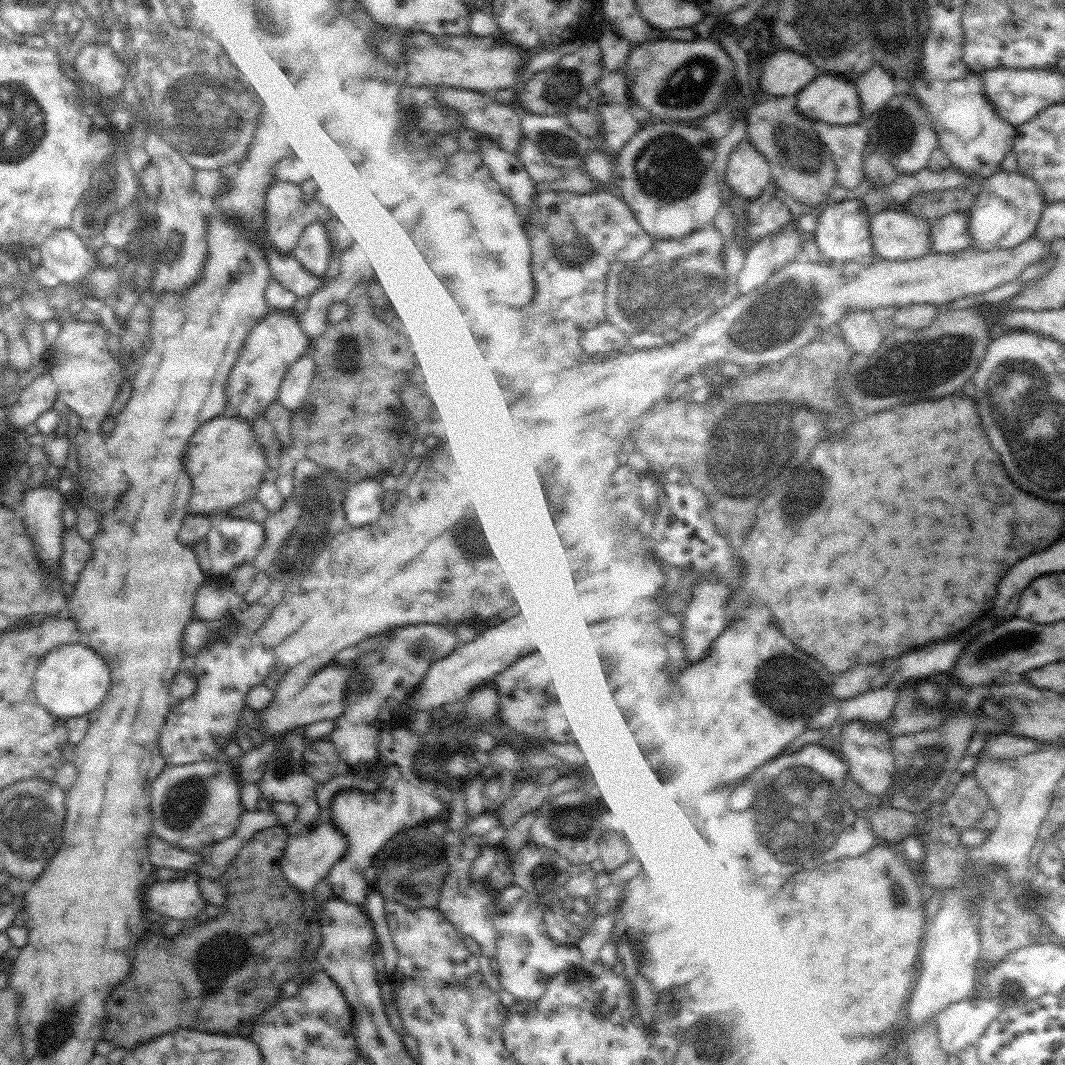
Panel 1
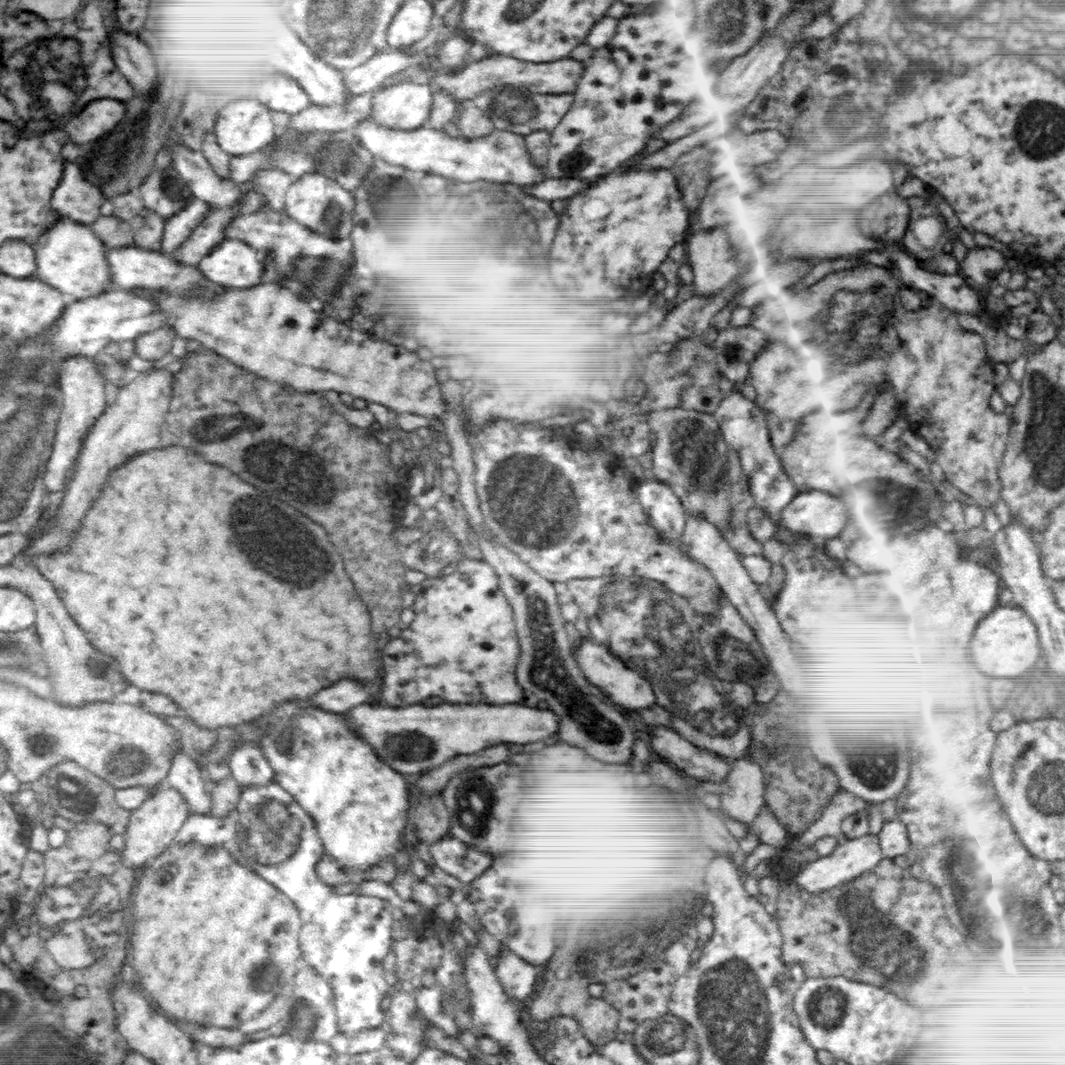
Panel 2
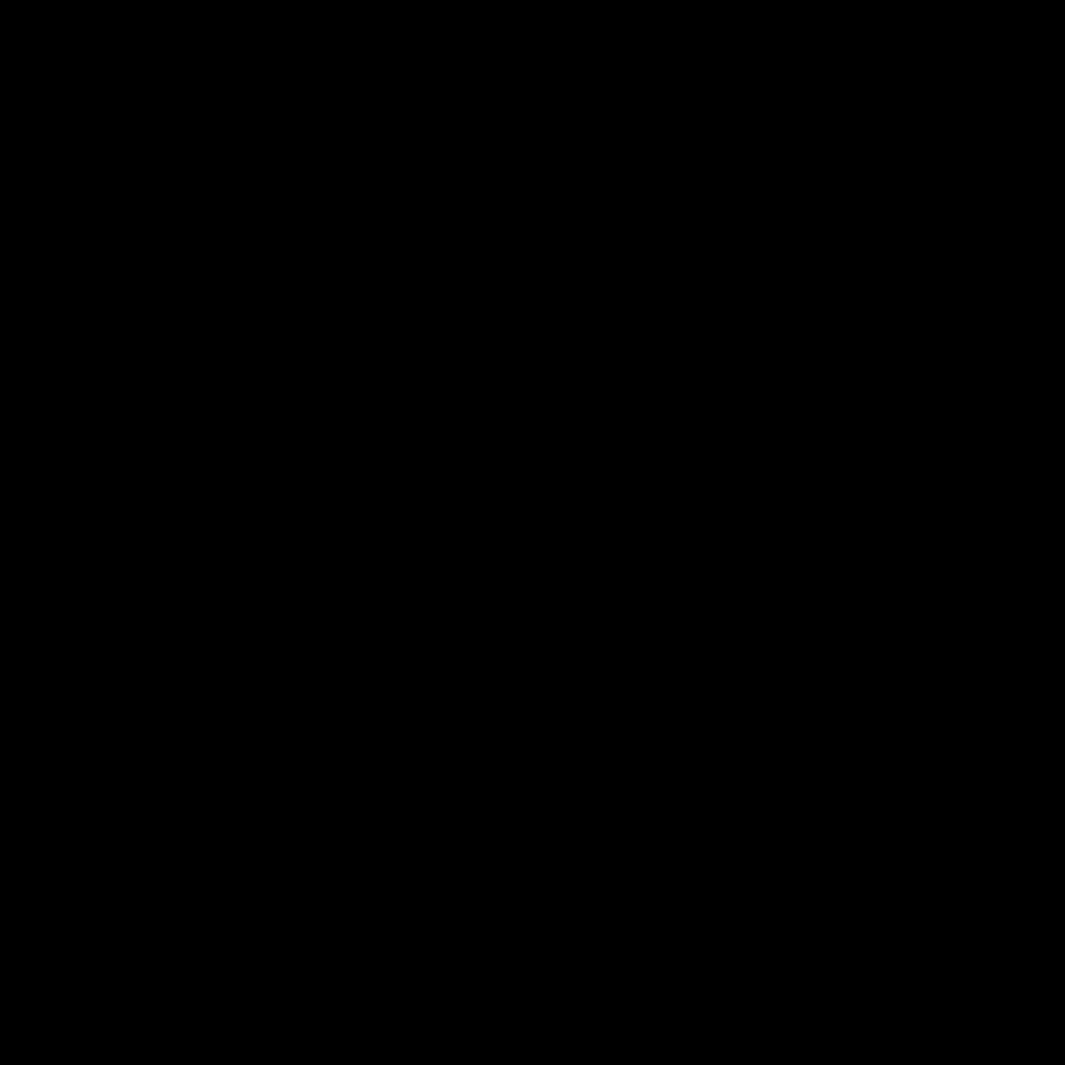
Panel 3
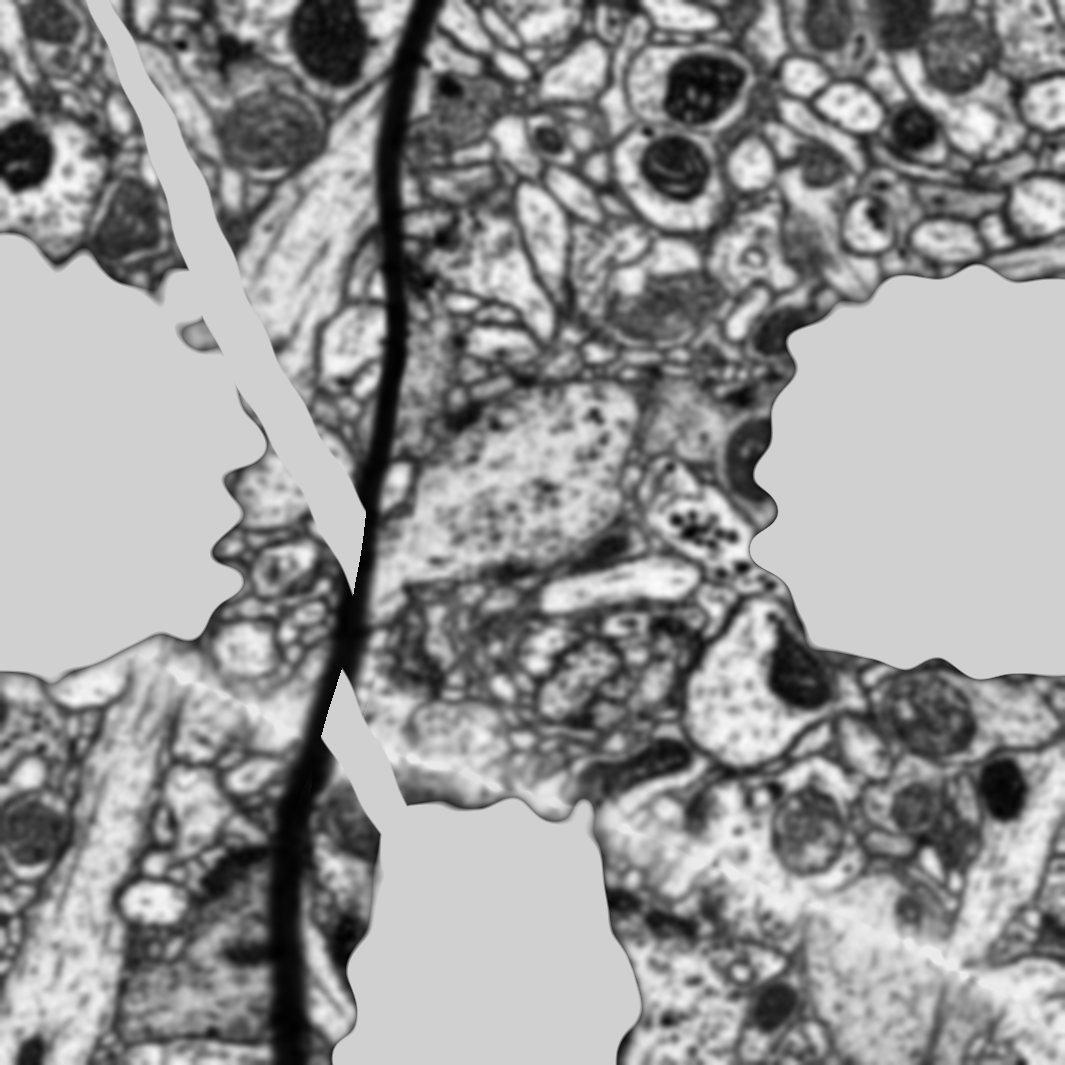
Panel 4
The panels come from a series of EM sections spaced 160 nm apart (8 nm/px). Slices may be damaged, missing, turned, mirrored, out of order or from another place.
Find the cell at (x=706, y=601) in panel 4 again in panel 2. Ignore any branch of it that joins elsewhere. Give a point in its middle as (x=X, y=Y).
(x=340, y=698)

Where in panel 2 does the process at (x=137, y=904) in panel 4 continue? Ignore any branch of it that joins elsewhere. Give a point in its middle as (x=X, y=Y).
(x=853, y=859)

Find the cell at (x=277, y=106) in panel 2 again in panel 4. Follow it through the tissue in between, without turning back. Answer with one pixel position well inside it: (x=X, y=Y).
(x=803, y=77)

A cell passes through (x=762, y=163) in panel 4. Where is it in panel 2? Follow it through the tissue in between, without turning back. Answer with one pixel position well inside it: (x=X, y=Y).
(x=316, y=204)

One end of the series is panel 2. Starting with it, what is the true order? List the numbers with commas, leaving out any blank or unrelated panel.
2, 1, 4

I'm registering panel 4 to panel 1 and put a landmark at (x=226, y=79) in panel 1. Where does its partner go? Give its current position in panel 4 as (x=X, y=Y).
(x=301, y=88)

